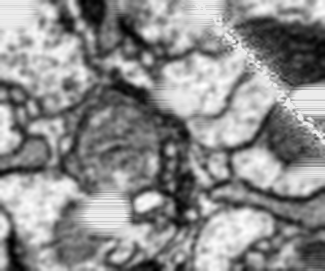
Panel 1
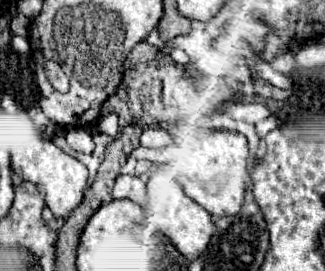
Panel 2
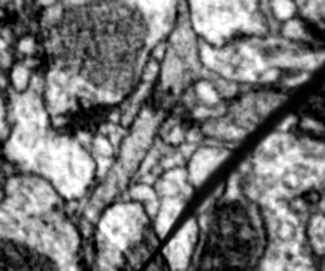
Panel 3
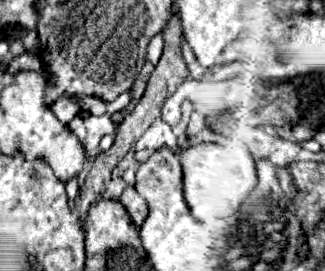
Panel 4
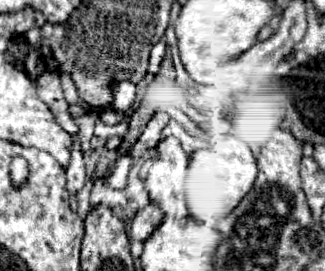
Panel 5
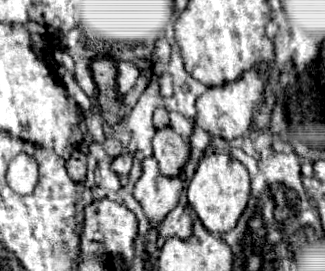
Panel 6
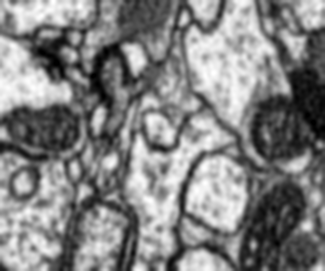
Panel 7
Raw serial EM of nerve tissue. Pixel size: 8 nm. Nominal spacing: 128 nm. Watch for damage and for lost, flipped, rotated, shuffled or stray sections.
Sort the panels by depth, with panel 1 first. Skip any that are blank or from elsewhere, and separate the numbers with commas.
1, 2, 3, 4, 5, 6, 7

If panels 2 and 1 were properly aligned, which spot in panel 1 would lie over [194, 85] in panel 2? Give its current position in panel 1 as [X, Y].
[105, 120]

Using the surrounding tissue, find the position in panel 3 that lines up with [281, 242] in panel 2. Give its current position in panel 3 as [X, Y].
[266, 238]

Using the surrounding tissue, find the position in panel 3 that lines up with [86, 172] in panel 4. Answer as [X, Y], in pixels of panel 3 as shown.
[96, 176]

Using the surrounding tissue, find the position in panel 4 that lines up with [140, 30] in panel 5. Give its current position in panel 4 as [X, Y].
[143, 21]

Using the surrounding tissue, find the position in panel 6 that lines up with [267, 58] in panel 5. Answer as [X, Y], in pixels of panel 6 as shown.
[264, 67]

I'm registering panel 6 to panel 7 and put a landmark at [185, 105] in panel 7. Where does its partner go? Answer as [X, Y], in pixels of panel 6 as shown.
[183, 102]

